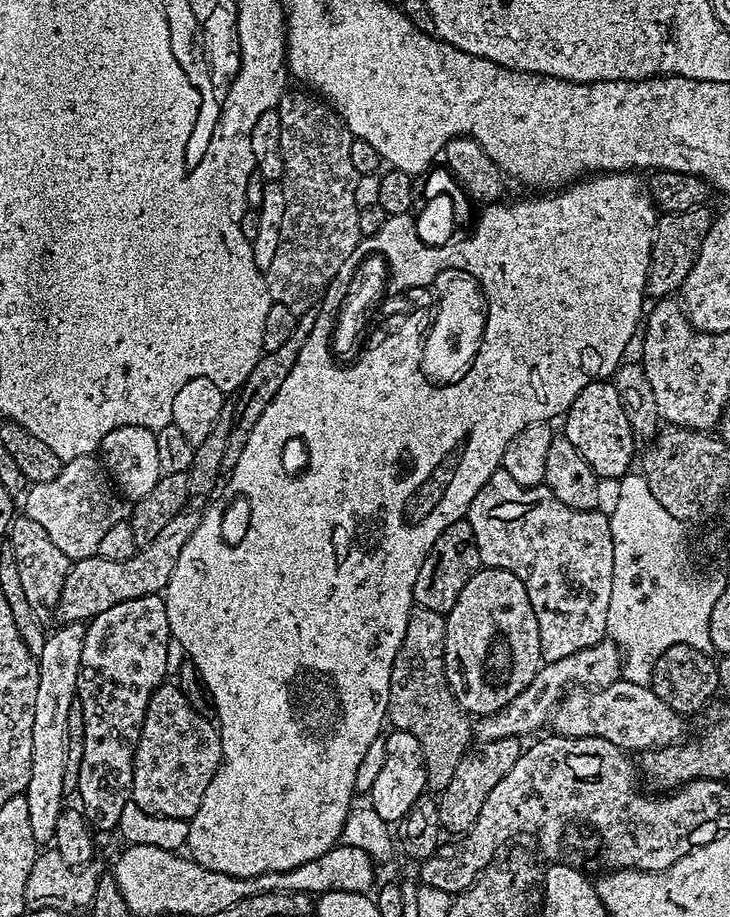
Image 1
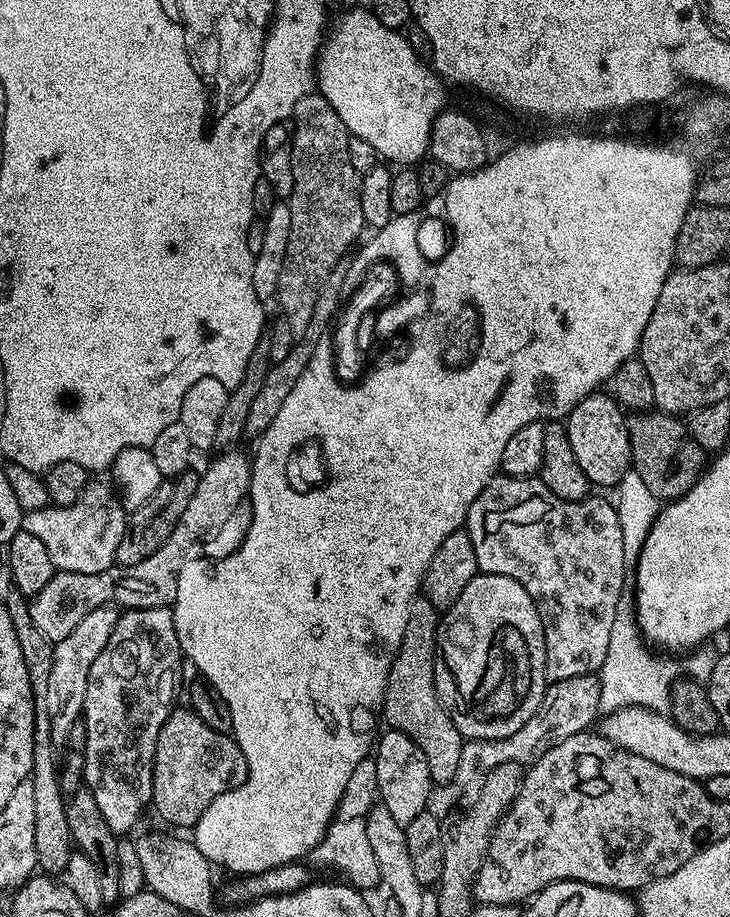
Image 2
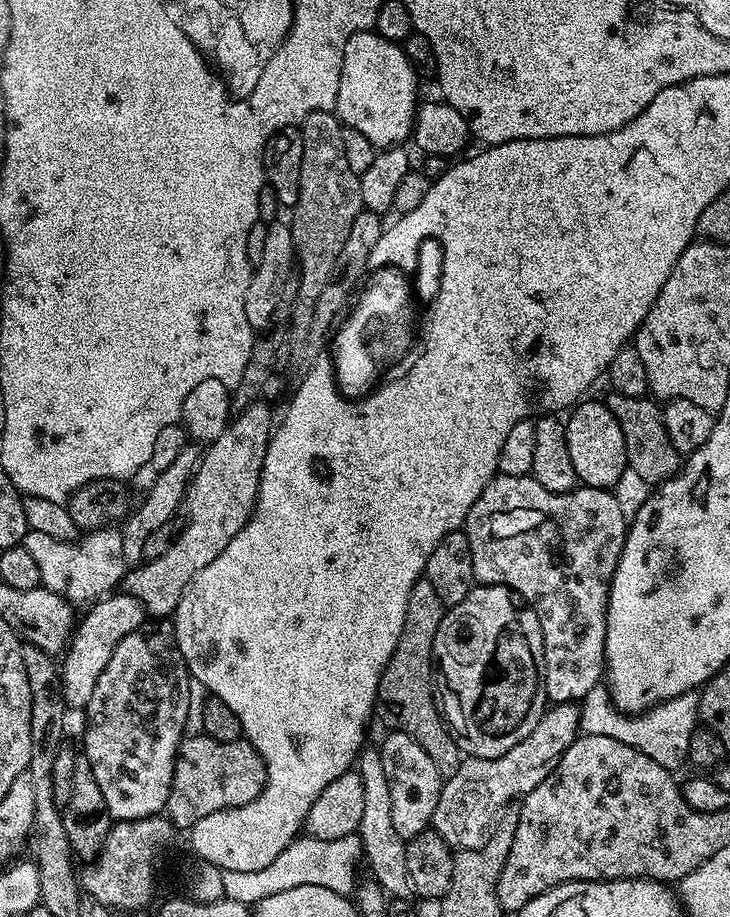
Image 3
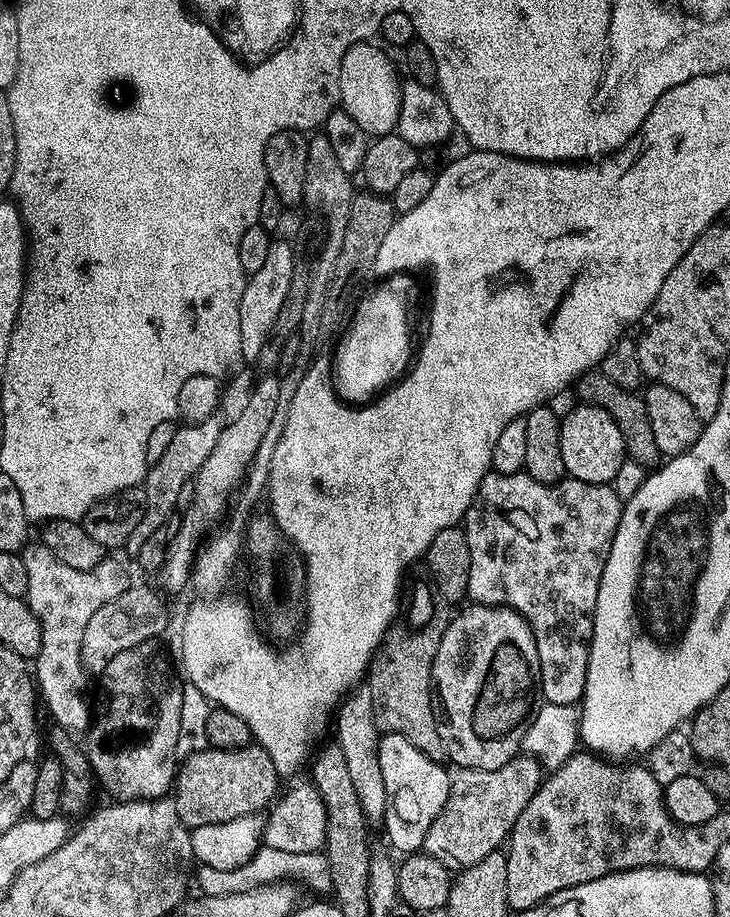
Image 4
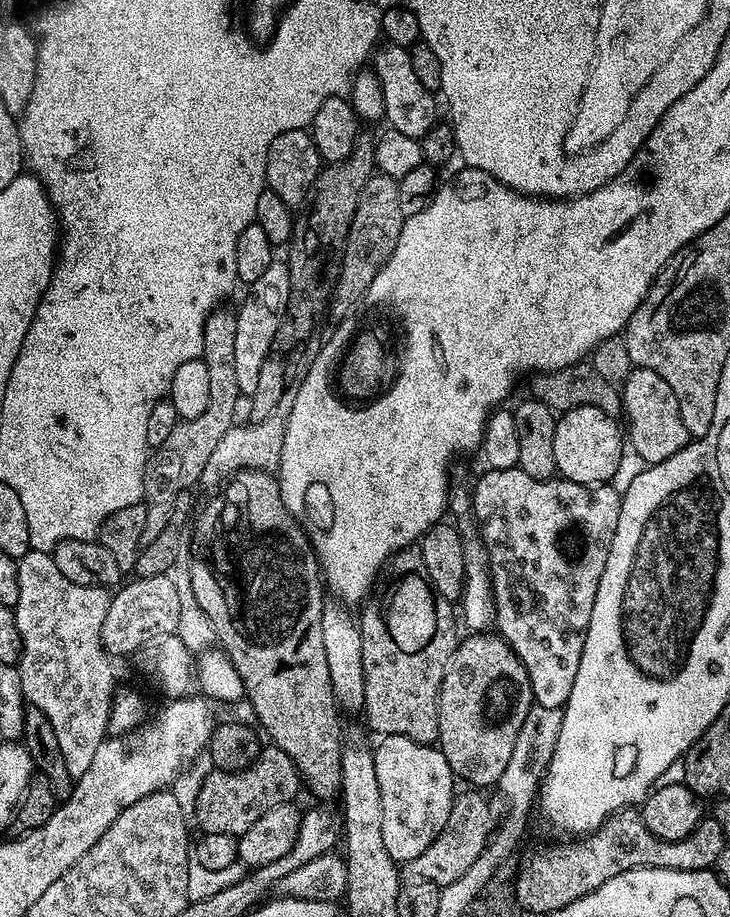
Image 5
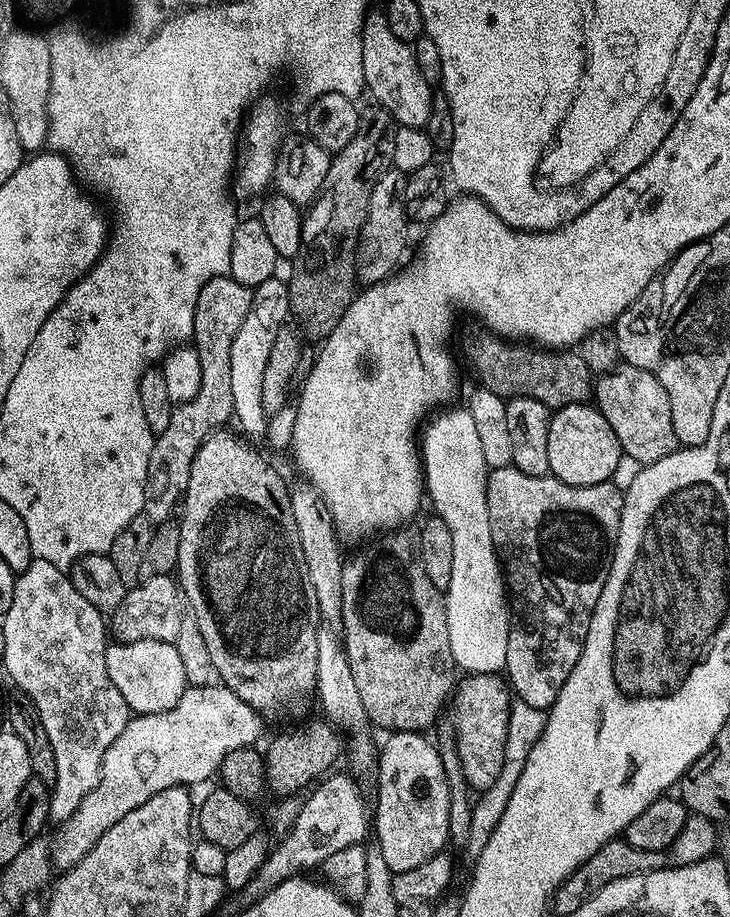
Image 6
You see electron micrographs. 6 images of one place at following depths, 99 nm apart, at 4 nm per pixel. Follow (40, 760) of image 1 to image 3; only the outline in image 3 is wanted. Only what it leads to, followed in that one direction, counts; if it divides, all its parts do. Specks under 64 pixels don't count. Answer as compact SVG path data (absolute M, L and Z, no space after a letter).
M109 594L95 601L87 609L89 612L77 623L74 635L63 653L64 664L62 662L59 665L58 687L69 709L87 709L90 694L94 694L94 686L98 686L98 674L102 674L106 662L110 662L118 642L122 642L126 634L139 632L145 627L146 613L142 602L127 594L116 595Z

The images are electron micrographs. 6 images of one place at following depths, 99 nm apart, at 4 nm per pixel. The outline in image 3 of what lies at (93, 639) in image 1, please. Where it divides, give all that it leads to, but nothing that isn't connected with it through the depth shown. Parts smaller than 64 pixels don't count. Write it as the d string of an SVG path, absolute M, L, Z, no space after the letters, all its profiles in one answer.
M160 622L157 628L145 627L139 632L131 632L118 642L110 662L98 674L98 686L94 686L94 694L90 694L90 702L86 709L88 725L84 728L84 748L82 754L90 758L90 770L94 770L94 779L102 790L102 798L106 798L106 806L113 821L141 820L150 816L159 816L167 809L176 751L180 749L180 741L186 735L184 727L188 724L188 700L184 695L188 688L180 684L176 688L176 680L168 673L174 656L174 640L170 635L167 623Z

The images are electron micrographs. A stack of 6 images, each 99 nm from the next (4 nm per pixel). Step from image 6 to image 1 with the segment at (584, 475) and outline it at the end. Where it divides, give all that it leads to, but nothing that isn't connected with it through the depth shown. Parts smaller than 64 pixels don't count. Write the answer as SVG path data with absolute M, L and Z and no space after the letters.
M608 380L590 382L590 386L586 386L586 390L582 390L578 398L574 398L562 417L562 423L563 436L574 442L574 450L578 450L578 454L582 454L586 462L590 462L597 477L616 482L630 472L638 440L632 435L632 427L626 418L626 410L615 383Z

